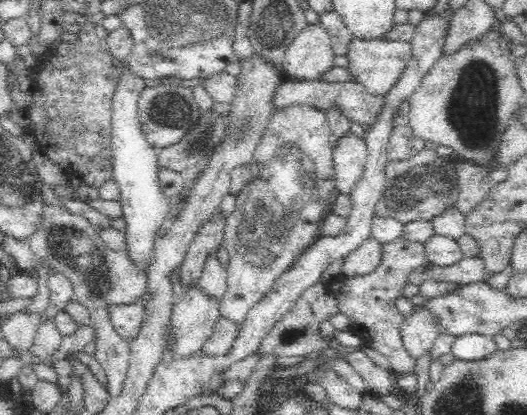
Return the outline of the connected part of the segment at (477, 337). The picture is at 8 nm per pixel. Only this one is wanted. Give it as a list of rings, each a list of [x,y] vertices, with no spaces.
[[[468,332],[455,337],[450,351],[456,360],[472,361],[490,355],[496,348],[493,336]]]

